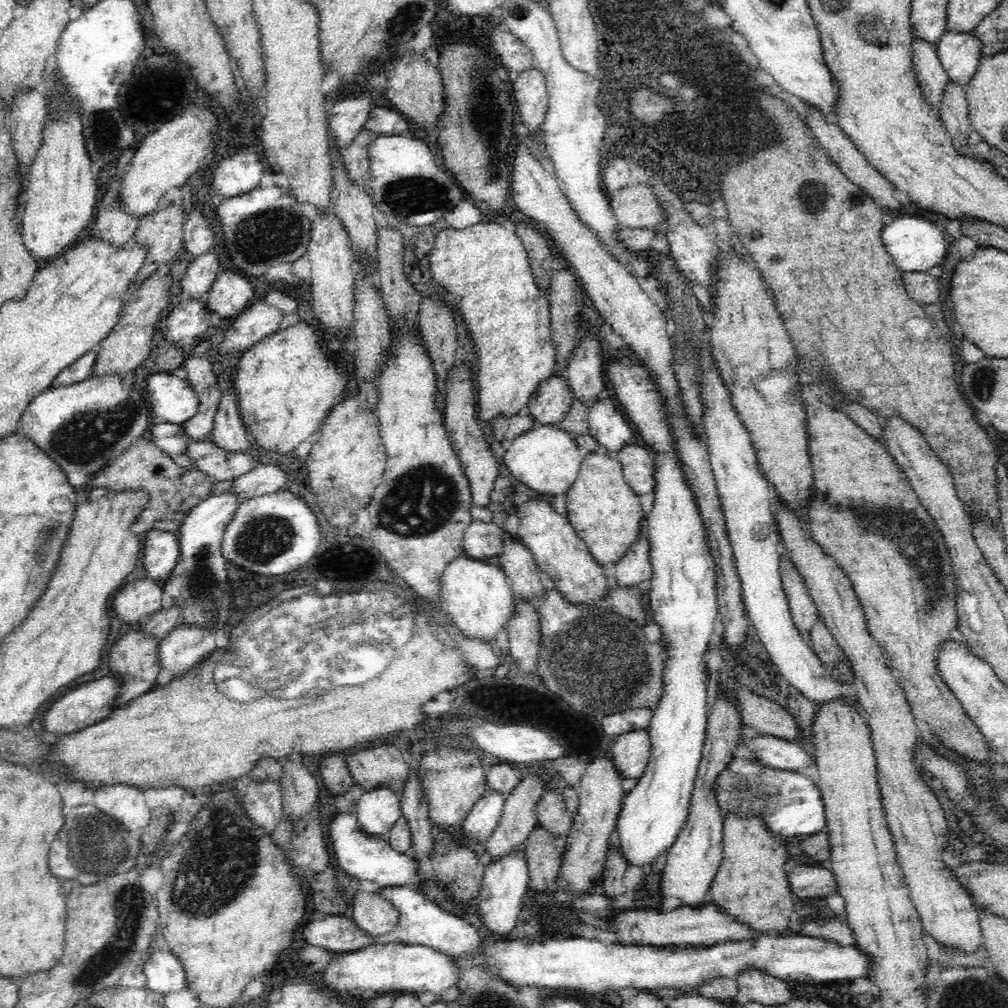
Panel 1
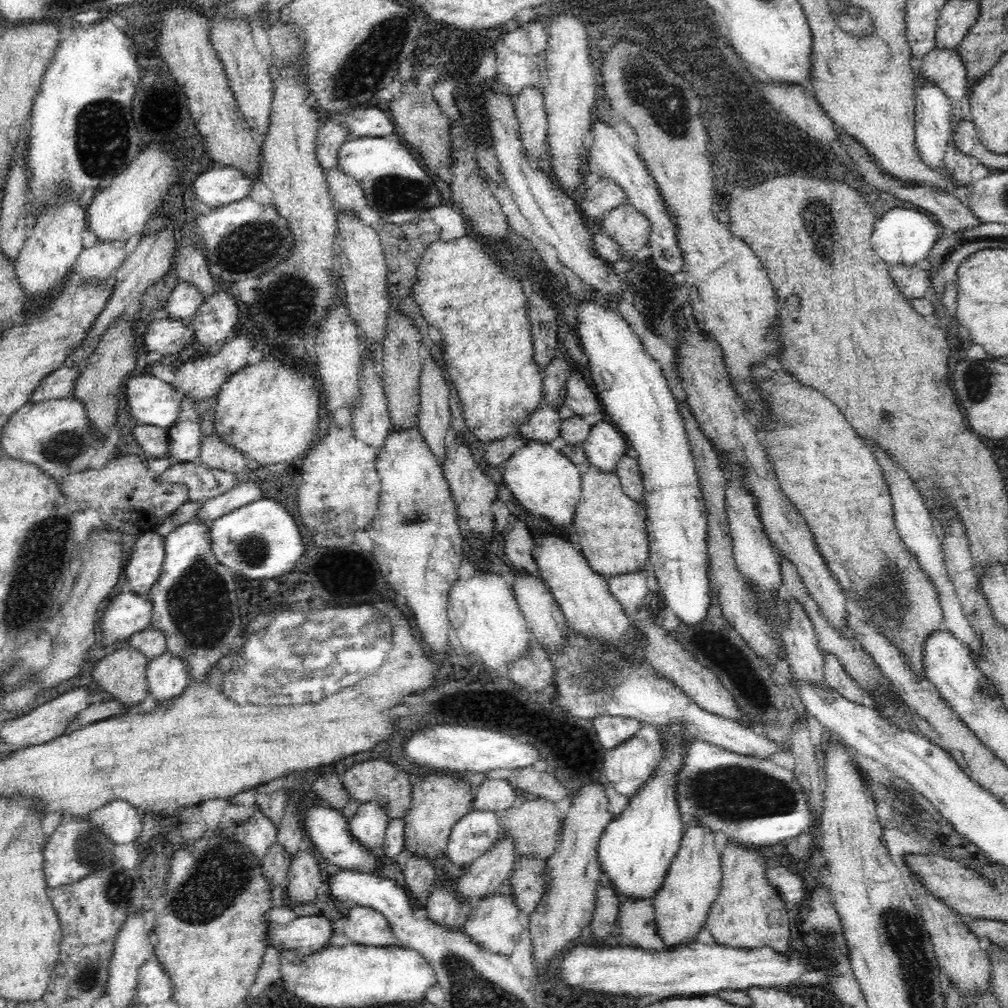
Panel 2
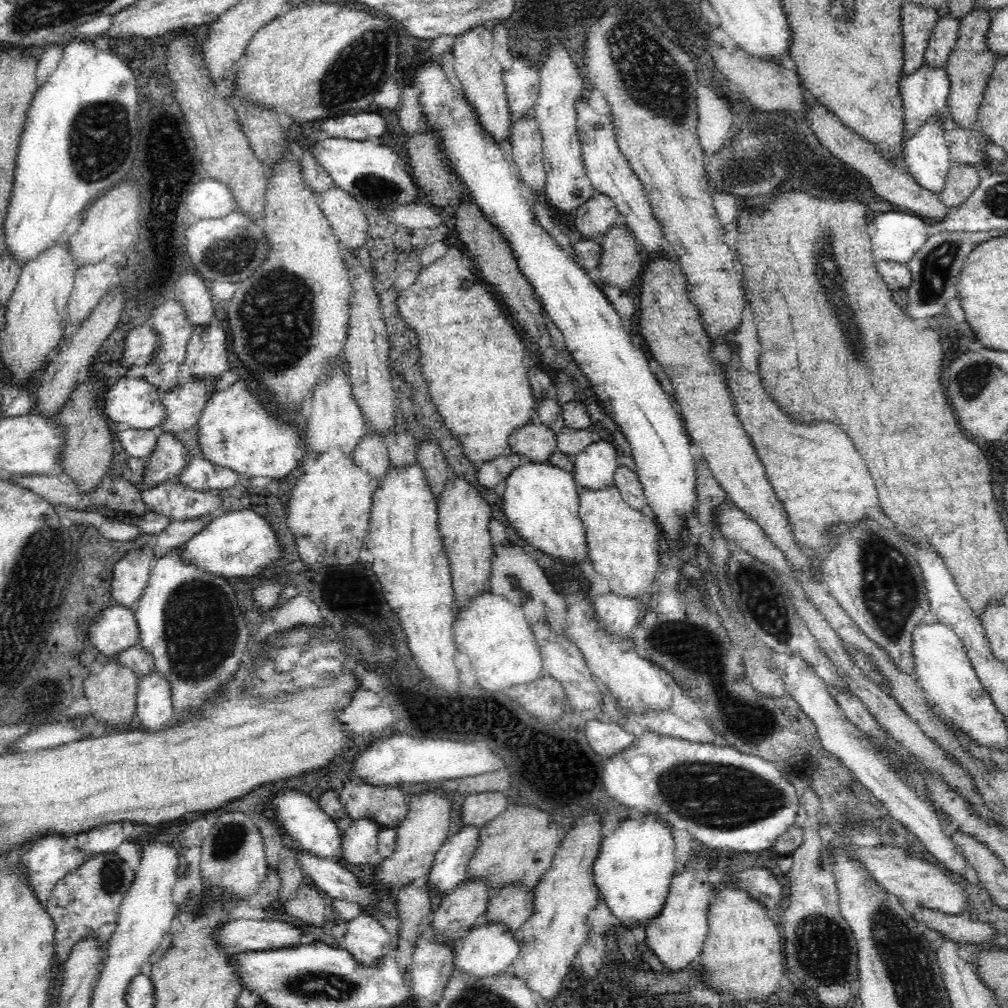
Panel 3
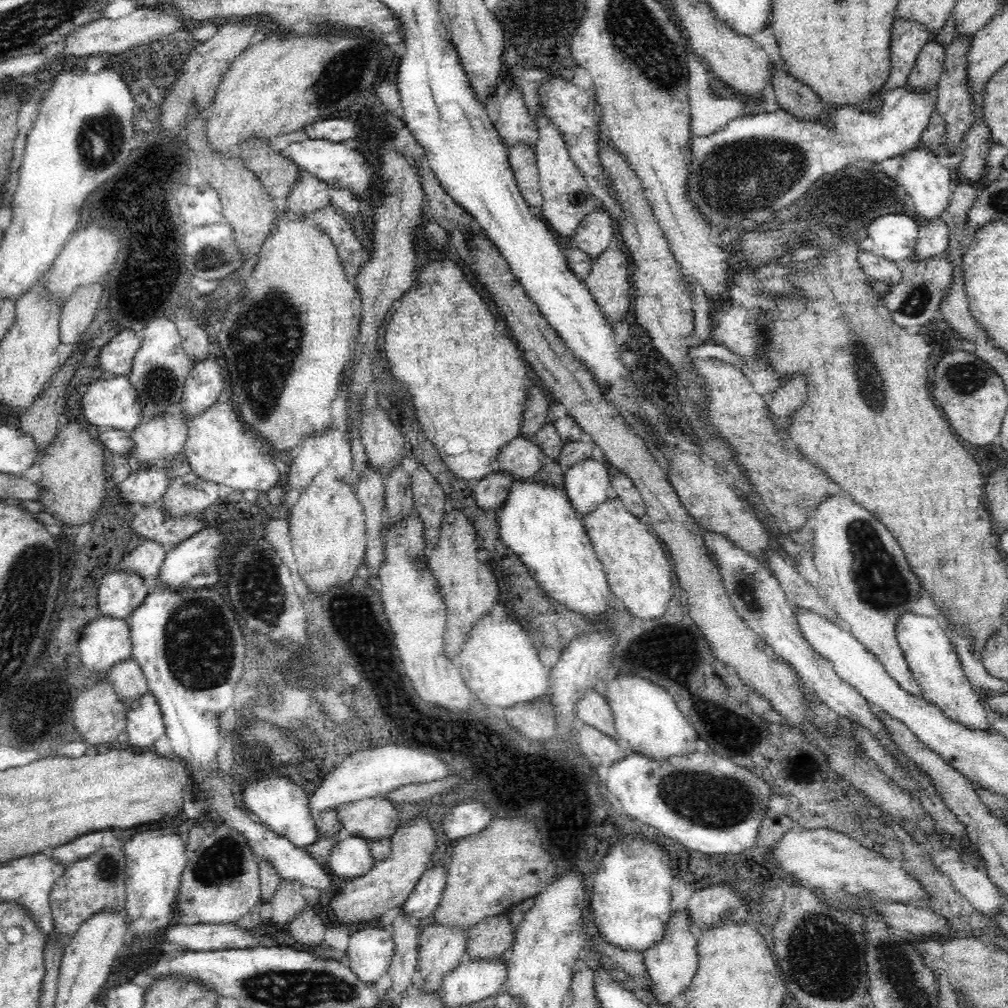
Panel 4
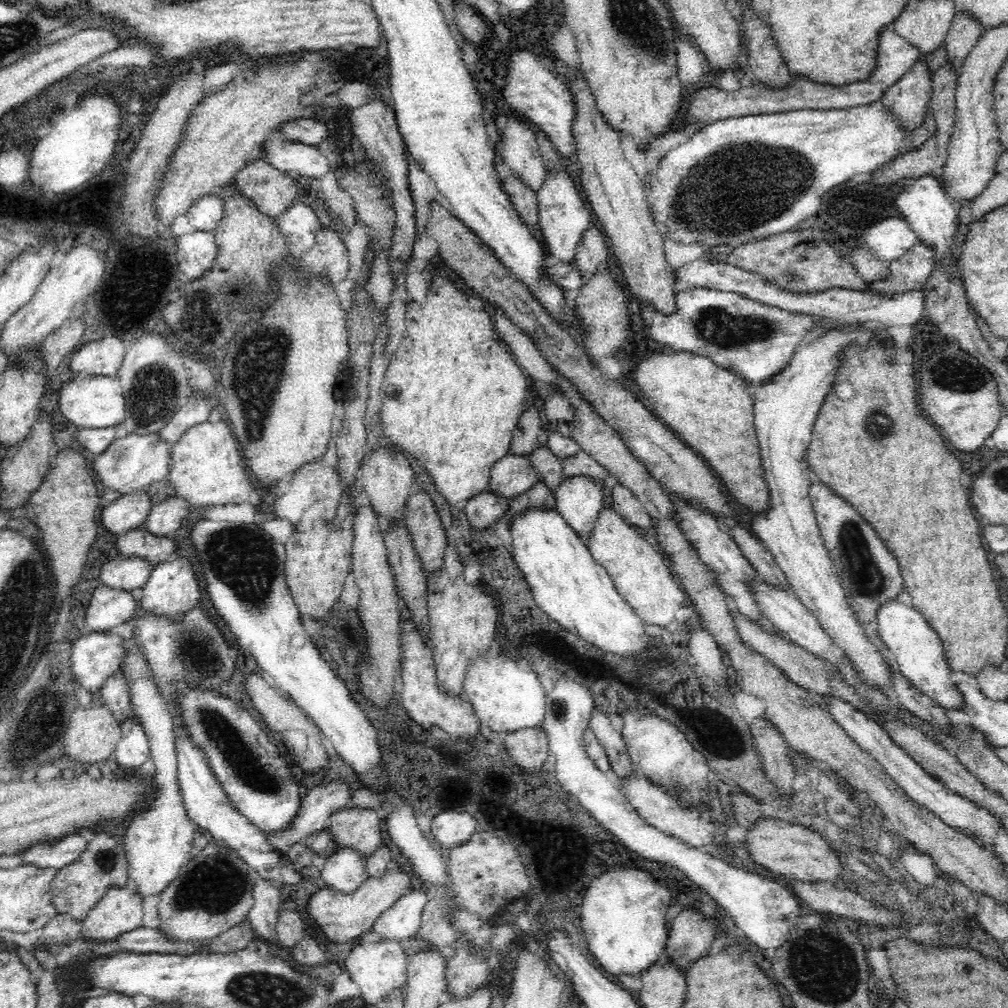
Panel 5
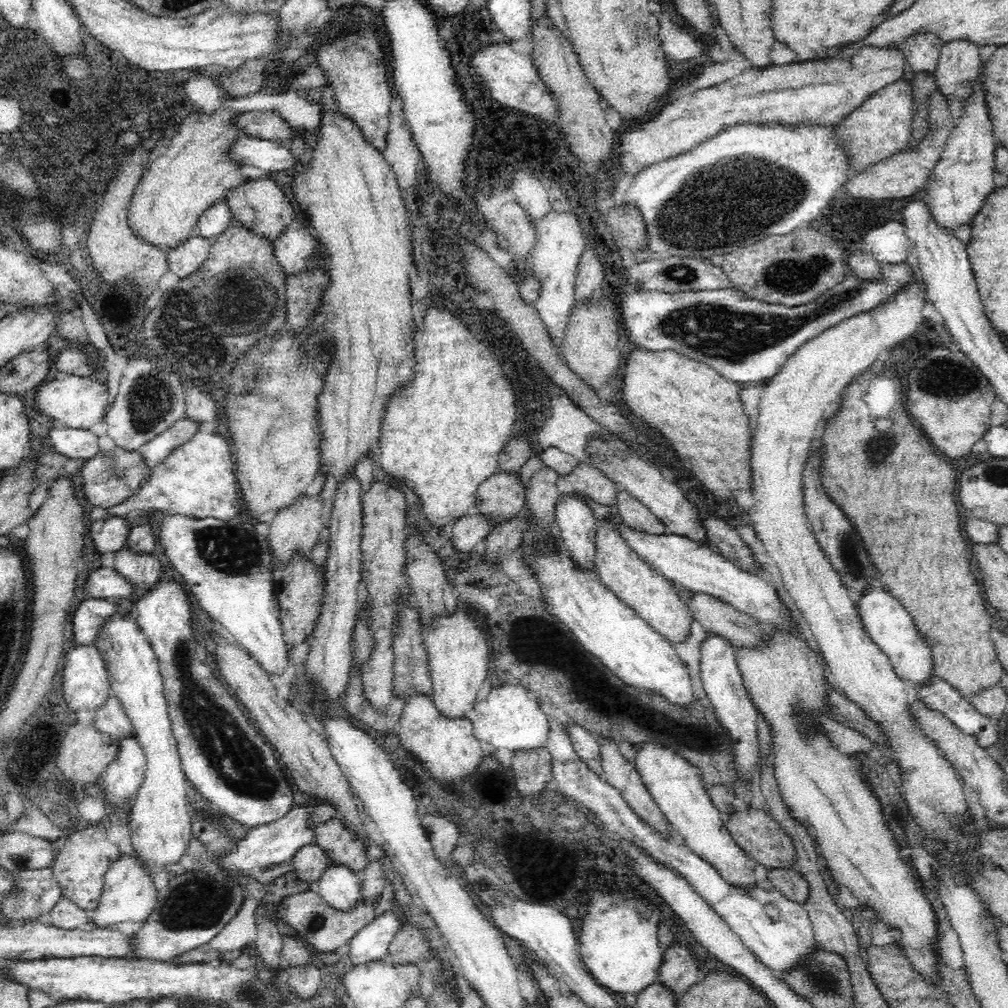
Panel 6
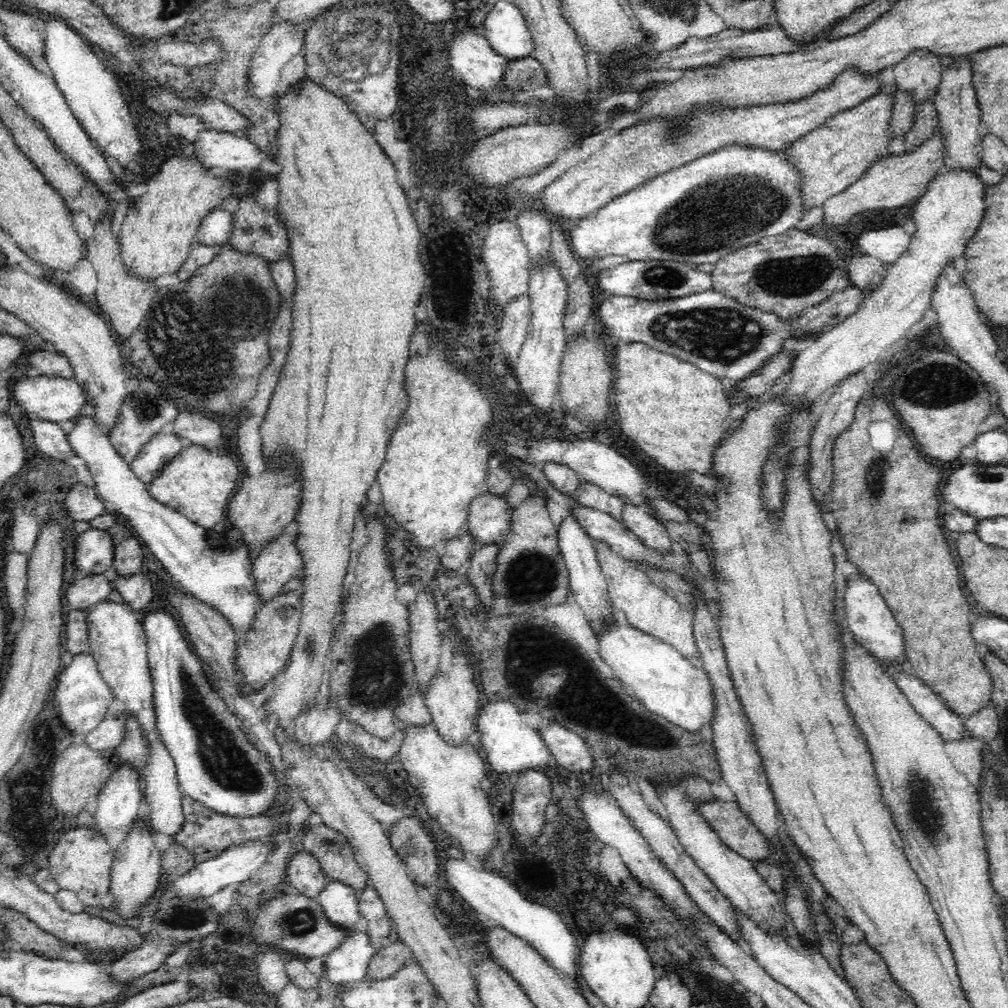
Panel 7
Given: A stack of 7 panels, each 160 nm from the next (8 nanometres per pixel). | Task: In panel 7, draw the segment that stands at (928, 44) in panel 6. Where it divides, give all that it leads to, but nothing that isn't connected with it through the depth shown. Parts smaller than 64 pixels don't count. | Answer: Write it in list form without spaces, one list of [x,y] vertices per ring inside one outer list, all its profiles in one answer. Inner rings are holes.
[[[915,49],[894,65],[892,74],[894,83],[890,87],[895,92],[910,89],[917,106],[937,92],[942,76],[941,58],[928,49]]]

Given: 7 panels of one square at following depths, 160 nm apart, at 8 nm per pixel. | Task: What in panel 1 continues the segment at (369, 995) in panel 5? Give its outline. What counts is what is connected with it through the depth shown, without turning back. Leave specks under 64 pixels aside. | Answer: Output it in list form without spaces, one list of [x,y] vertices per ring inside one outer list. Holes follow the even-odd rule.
[[[358,891],[350,919],[364,932],[373,936],[387,937],[393,935],[399,919],[400,909],[381,892]]]

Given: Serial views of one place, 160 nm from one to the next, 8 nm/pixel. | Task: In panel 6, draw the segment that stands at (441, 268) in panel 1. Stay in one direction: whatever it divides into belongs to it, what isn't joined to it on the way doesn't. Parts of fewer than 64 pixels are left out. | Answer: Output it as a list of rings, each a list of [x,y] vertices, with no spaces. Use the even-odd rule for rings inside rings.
[[[430,308],[428,314],[424,315],[422,328],[419,332],[412,333],[412,341],[416,342],[416,380],[398,385],[392,393],[392,396],[388,398],[387,408],[384,410],[384,416],[382,418],[382,428],[380,432],[381,442],[380,446],[380,462],[381,470],[386,472],[387,476],[393,478],[394,481],[406,481],[407,490],[409,486],[414,491],[414,494],[420,499],[422,514],[424,518],[433,526],[439,526],[443,528],[446,524],[458,520],[462,515],[468,516],[468,514],[478,513],[476,508],[477,496],[479,486],[483,481],[486,481],[488,477],[495,476],[500,472],[498,468],[498,456],[500,456],[500,450],[506,446],[510,436],[512,435],[512,424],[516,422],[516,396],[514,396],[514,388],[510,386],[508,378],[504,376],[502,372],[502,360],[498,358],[496,360],[496,354],[494,354],[494,346],[490,348],[490,344],[484,344],[480,340],[476,340],[470,332],[468,332],[468,326],[460,322],[460,318],[454,314],[454,312],[448,312],[448,310],[438,310],[438,308]]]

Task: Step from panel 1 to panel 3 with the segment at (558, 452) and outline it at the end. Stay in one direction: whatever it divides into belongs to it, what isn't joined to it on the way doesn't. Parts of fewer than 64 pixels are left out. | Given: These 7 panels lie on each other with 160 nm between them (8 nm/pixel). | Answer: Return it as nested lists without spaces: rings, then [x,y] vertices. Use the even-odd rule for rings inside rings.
[[[524,460],[506,480],[503,494],[503,520],[504,523],[507,520],[524,542],[542,550],[554,560],[567,560],[570,564],[578,565],[579,571],[582,570],[582,564],[589,560],[585,528],[579,515],[579,486],[574,474],[564,471],[564,468],[552,466],[548,461]]]

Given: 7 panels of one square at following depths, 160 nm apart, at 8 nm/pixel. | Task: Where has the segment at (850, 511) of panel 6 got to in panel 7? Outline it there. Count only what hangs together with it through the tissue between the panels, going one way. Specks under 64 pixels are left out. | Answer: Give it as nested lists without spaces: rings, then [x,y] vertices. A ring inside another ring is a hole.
[[[872,398],[868,404],[857,406],[854,420],[839,433],[833,446],[831,511],[839,530],[837,537],[842,540],[848,560],[877,585],[904,631],[905,661],[912,666],[916,677],[933,688],[952,712],[967,719],[991,703],[993,679],[980,656],[982,648],[973,639],[970,606],[962,590],[960,572],[956,570],[958,562],[952,560],[954,554],[946,542],[944,524],[940,524],[940,494],[936,494],[934,488],[942,484],[942,474],[936,466],[922,460],[920,448],[916,448],[913,437],[908,436],[900,420],[882,398]]]

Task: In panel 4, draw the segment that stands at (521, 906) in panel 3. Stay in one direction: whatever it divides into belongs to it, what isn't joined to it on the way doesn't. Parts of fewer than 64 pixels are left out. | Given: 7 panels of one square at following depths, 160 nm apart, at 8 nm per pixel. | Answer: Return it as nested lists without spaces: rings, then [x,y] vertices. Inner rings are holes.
[[[508,906],[502,914],[498,916],[488,916],[484,918],[482,922],[478,922],[474,926],[471,926],[467,930],[467,939],[466,939],[466,956],[468,958],[492,958],[492,956],[498,956],[498,954],[505,954],[508,949],[513,945],[516,930],[513,929],[511,925],[509,916],[509,910],[513,906]]]

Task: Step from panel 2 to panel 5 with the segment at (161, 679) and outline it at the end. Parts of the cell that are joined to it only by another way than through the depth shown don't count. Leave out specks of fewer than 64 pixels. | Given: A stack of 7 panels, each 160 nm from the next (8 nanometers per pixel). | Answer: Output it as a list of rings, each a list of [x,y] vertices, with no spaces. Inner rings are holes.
[[[138,716],[126,718],[121,724],[122,736],[114,751],[116,764],[124,769],[140,768],[150,754],[149,737],[146,736],[144,724]]]

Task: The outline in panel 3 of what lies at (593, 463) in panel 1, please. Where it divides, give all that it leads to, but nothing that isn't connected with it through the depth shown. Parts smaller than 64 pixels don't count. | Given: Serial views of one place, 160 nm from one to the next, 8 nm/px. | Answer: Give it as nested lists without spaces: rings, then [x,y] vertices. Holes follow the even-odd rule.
[[[614,485],[600,489],[579,488],[579,515],[585,528],[589,560],[597,574],[606,578],[611,592],[630,598],[638,598],[653,592],[652,584],[661,566],[658,560],[658,535],[654,523],[641,510],[630,508],[621,497],[618,487]]]

